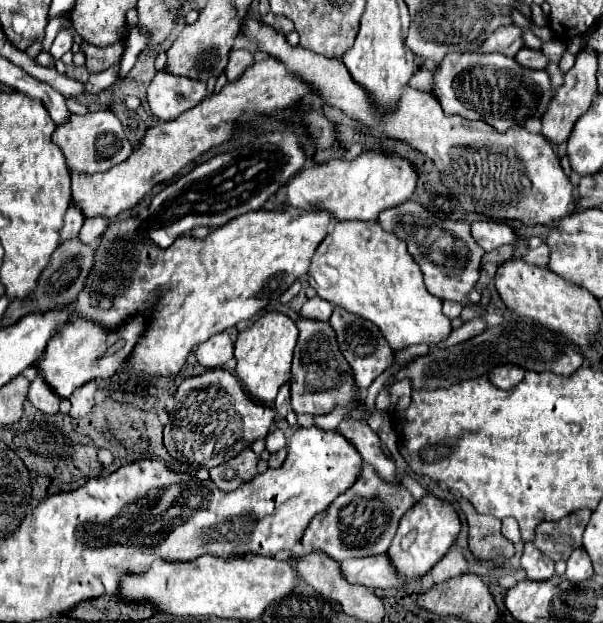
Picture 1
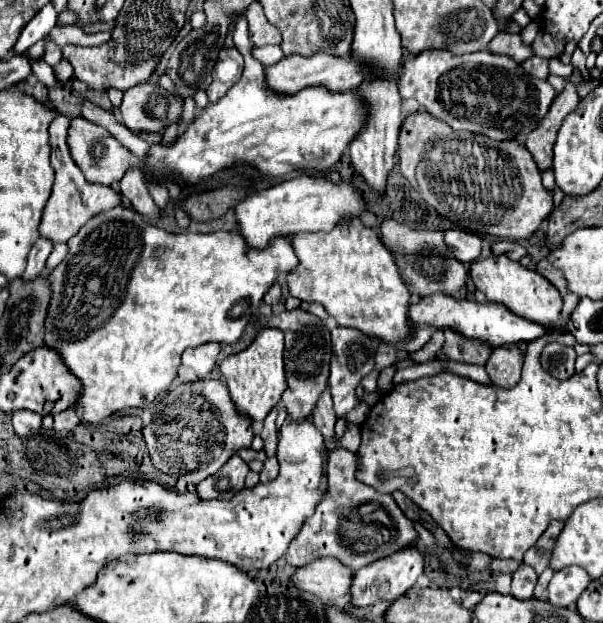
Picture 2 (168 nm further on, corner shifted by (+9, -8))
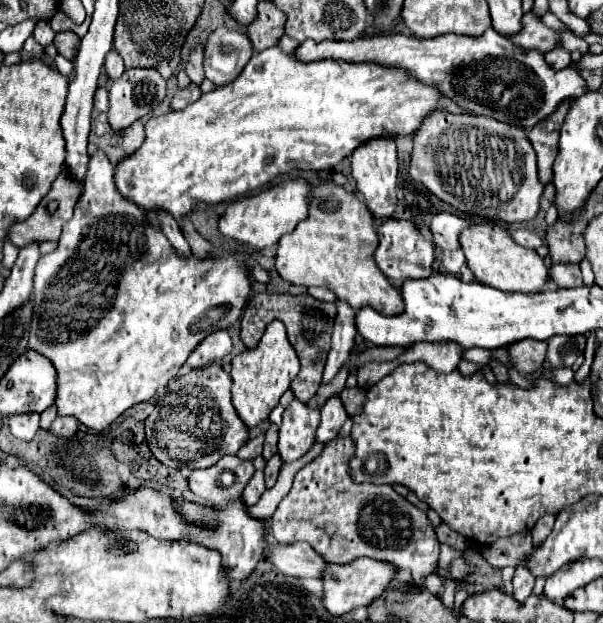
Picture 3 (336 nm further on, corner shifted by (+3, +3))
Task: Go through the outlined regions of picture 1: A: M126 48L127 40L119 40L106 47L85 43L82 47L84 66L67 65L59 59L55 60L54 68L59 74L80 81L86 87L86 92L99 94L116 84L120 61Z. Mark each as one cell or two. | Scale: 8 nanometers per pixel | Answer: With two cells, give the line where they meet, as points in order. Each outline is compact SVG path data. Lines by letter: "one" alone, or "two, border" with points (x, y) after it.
A: two, border (86, 65), (93, 72), (104, 70), (114, 64), (119, 65)

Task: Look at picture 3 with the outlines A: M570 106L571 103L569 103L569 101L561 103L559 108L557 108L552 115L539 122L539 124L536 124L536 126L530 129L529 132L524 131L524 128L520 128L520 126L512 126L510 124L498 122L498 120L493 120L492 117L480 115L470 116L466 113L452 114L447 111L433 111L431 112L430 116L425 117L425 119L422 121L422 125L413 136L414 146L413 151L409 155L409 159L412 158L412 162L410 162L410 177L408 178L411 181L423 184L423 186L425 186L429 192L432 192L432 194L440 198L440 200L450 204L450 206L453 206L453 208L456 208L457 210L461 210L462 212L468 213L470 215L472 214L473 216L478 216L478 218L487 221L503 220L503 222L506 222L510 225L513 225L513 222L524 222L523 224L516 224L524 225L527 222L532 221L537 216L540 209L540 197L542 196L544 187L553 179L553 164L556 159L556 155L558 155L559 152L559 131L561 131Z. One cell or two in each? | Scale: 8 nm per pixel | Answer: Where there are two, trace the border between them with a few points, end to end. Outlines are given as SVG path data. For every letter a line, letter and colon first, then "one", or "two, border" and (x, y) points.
A: two, border (528, 132), (526, 134), (536, 156), (537, 179), (544, 185)

